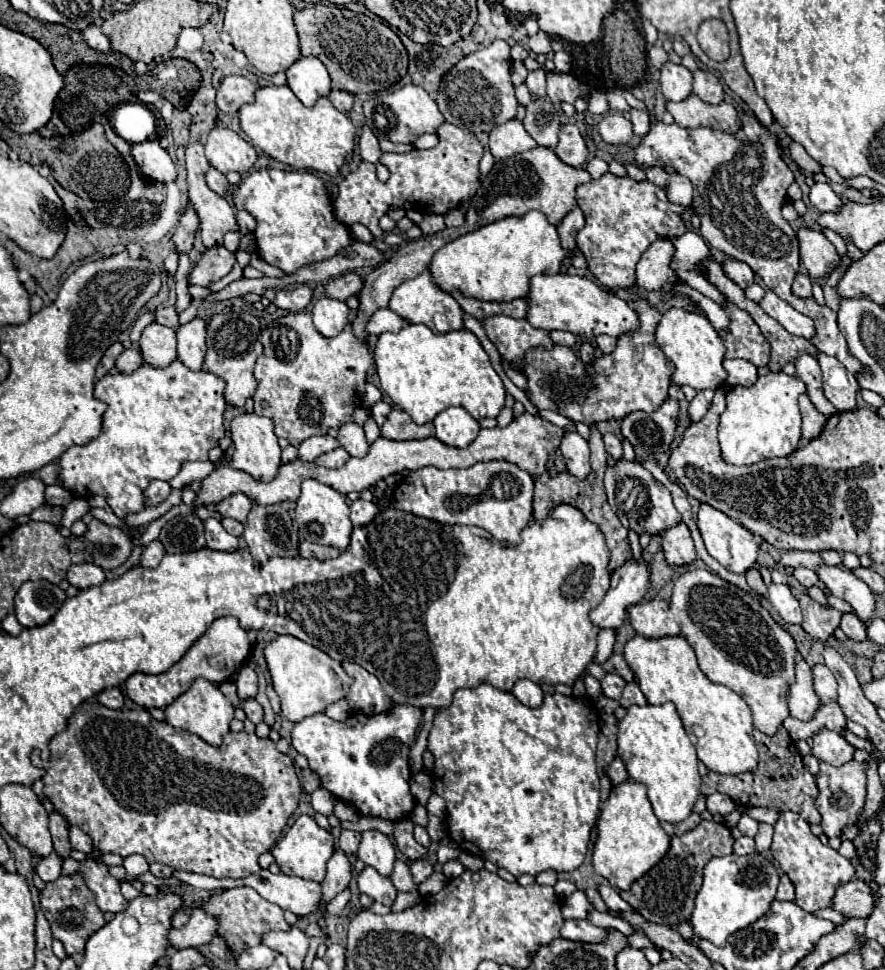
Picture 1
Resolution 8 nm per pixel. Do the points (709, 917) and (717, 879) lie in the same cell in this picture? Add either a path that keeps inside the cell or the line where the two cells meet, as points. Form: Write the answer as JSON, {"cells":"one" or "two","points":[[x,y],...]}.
{"cells":"one","points":[[716,898]]}

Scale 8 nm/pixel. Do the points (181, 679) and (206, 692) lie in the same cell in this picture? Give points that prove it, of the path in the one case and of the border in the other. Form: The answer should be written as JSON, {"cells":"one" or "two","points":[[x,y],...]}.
{"cells":"two","points":[[164,710],[182,693],[188,691],[190,685],[196,679],[204,678],[217,684]]}

